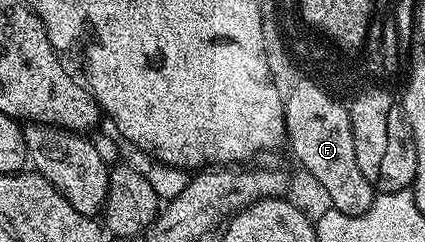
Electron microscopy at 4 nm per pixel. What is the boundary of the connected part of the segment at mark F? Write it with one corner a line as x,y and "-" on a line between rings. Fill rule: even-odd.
314,80
299,82
290,85
289,94
287,90
284,95
287,146
293,149
298,164
321,185
332,209
347,216
359,216
371,208
375,191
367,176
359,172
359,160
355,160
355,136
351,132
349,107

